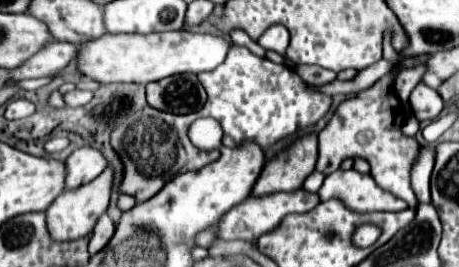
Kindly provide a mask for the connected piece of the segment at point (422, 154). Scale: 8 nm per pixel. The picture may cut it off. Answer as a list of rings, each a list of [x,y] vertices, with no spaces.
[[[421,146],[413,166],[411,166],[411,188],[419,202],[429,202],[429,178],[435,162],[435,148]]]

